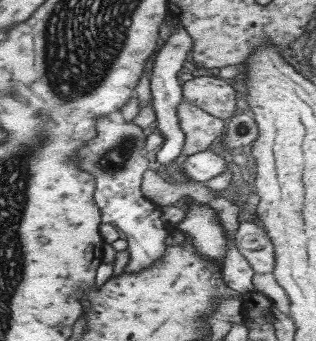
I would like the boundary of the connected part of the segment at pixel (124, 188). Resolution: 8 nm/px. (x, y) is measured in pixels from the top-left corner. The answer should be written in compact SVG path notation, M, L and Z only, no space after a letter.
M105 117L95 121L96 134L83 149L79 149L81 157L79 169L87 171L95 179L95 190L92 200L97 204L102 223L113 223L125 235L129 260L122 273L140 271L160 259L165 253L163 239L169 232L168 224L162 222L160 206L142 196L140 184L143 172L147 169L147 159L142 154L145 138L153 133L151 127L144 130L130 122L113 123Z

